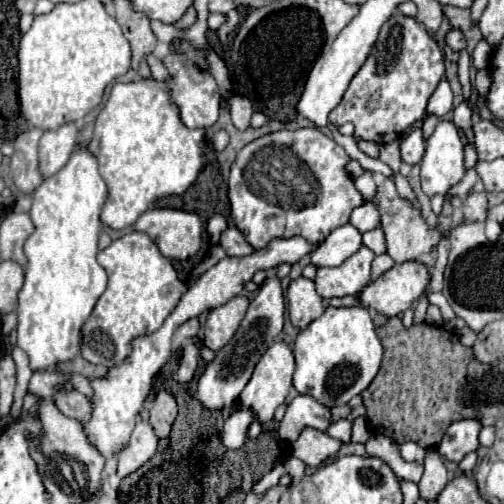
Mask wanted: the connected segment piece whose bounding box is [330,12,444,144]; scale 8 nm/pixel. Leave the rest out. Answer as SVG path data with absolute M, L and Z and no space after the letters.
M392 14L382 26L372 54L352 78L342 102L332 110L330 122L354 124L354 138L386 144L426 116L426 104L444 76L442 50L416 18Z

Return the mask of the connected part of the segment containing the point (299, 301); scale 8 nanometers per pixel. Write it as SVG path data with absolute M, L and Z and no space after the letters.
M300 276L288 286L286 298L288 298L290 322L300 330L304 330L312 320L320 318L322 312L326 310L322 296L316 292L314 280L304 276Z

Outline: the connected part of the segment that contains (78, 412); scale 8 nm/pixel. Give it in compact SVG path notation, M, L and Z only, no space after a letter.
M74 390L70 394L58 392L54 396L54 402L56 402L56 406L62 414L66 414L68 418L78 420L80 424L86 424L88 416L92 416L92 406L86 400L86 396L82 396L80 392L74 392Z

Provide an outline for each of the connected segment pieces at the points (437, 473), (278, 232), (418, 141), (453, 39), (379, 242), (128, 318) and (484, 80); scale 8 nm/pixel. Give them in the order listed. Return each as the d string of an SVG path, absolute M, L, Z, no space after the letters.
M436 448L426 450L426 458L424 458L424 476L418 482L420 488L420 496L424 500L434 500L440 490L446 486L448 478L446 478L446 466L442 462L442 456L438 454Z
M318 128L280 130L250 142L238 152L228 182L230 216L236 228L244 234L252 248L264 248L272 238L292 236L304 236L310 244L320 244L332 230L344 226L350 220L350 212L354 210L354 206L362 204L360 192L354 188L352 178L344 170L348 160L350 158L344 148L338 146L332 138L324 136Z
M420 128L412 130L402 140L400 152L402 152L402 162L406 162L406 164L418 164L420 162L420 158L424 156L424 138L422 138Z
M460 28L448 30L448 34L446 34L446 44L448 44L452 50L456 50L456 52L464 50L464 48L466 48L466 38L464 38L462 30L460 30Z
M378 226L378 228L372 230L372 232L364 232L364 234L362 234L362 244L368 246L370 250L374 250L376 254L384 254L384 252L386 252L386 244L384 244L382 228Z
M138 230L100 250L98 262L108 272L108 288L94 306L88 322L82 326L80 352L88 362L112 368L126 360L136 336L152 334L164 324L188 288L178 280L174 266L160 254L154 240Z
M480 70L480 72L476 72L476 78L474 78L474 86L476 86L476 90L480 92L480 96L484 96L486 92L488 92L488 86L490 86L490 74L488 74L488 70Z

